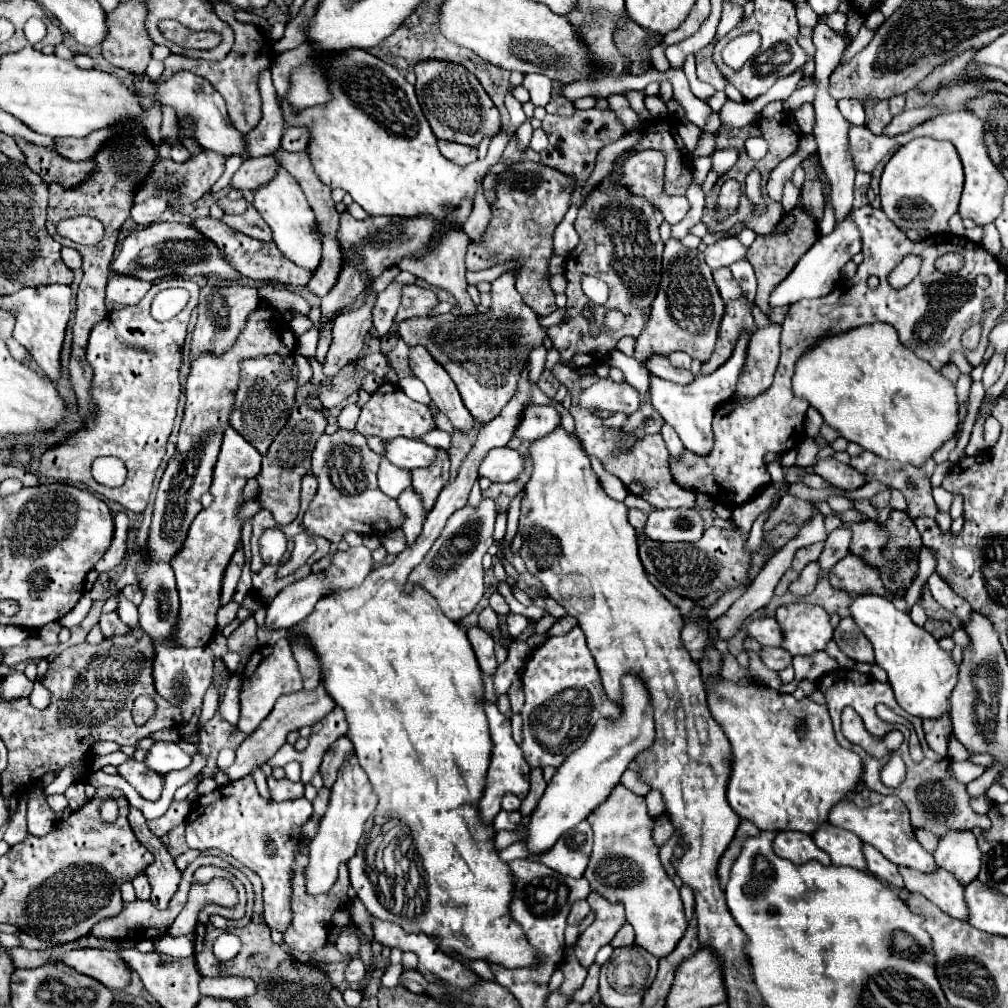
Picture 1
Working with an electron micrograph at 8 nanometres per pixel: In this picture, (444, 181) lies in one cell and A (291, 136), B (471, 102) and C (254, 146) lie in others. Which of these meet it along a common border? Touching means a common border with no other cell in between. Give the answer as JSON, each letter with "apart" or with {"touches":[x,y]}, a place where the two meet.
{"A":{"touches":[309,132]},"B":{"touches":[424,115]},"C":{"touches":[284,118]}}

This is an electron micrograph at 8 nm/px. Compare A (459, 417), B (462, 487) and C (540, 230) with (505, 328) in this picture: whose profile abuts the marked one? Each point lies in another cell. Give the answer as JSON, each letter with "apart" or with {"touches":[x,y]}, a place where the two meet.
{"A":{"touches":[449,377]},"B":{"touches":[509,400]},"C":{"touches":[521,296]}}

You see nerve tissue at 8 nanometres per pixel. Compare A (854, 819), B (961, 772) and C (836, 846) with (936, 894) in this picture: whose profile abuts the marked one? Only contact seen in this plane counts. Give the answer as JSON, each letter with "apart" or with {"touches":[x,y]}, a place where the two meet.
{"A":{"touches":[919,870]},"B":"apart","C":"apart"}

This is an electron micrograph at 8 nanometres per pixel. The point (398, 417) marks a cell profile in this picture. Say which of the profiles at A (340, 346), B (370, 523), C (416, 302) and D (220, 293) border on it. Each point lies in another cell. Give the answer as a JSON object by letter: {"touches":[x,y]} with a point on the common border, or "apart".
{"A":"apart","B":{"touches":[360,433]},"C":"apart","D":"apart"}

